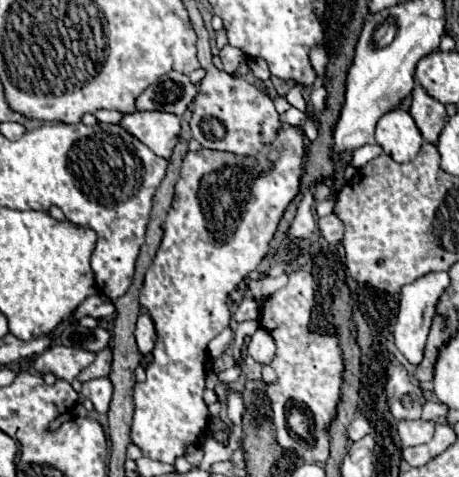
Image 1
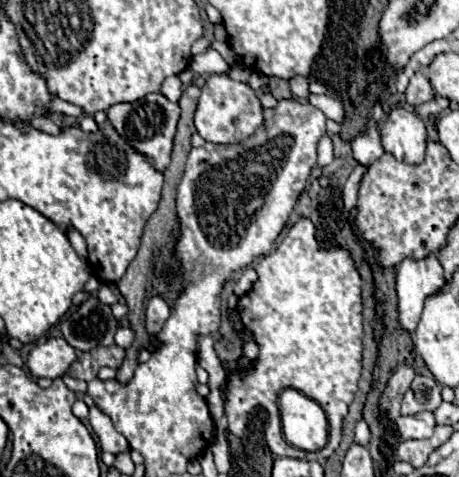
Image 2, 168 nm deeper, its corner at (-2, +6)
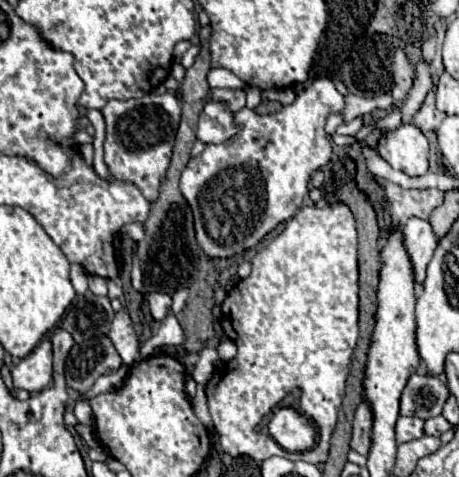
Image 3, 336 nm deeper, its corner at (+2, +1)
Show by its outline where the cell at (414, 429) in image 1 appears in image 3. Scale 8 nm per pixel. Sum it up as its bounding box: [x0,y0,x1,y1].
[396,416,424,444]

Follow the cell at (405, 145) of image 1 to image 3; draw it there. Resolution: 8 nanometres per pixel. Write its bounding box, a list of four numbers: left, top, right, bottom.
[378,124,428,176]

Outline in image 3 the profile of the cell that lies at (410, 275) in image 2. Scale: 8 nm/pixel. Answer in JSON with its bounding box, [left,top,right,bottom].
[402,218,438,284]

